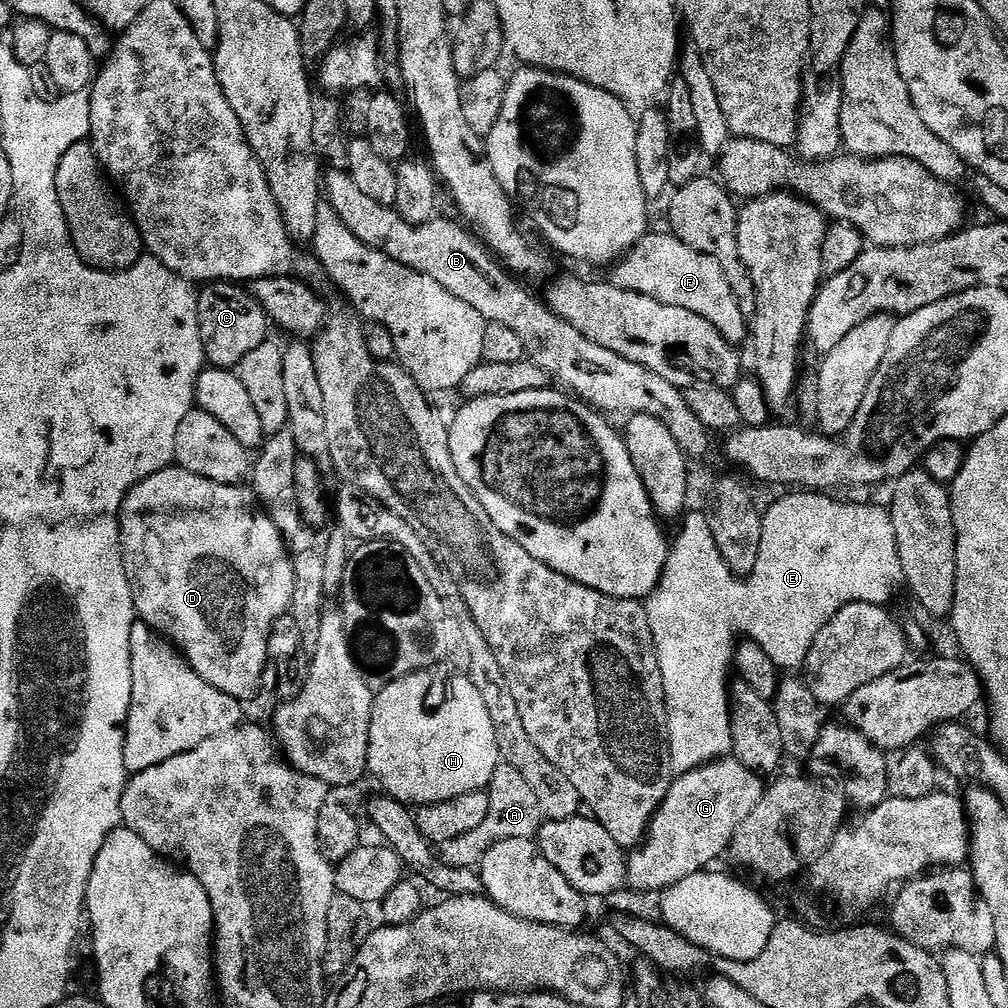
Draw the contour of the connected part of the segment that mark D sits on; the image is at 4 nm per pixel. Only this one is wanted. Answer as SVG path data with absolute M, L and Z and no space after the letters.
M173 466L164 468L158 474L138 482L126 494L126 498L120 507L120 545L124 555L124 565L128 581L132 587L132 597L136 607L137 617L143 623L148 624L156 632L159 632L165 640L171 642L178 649L181 656L188 661L191 668L199 674L210 686L222 690L222 694L230 694L230 698L241 702L249 702L260 692L264 684L264 671L270 668L270 645L274 625L289 615L294 598L294 566L292 556L286 545L285 537L270 522L267 512L264 510L260 499L251 487L243 483L223 484L222 482L210 482L210 478L202 478L198 474L190 474L190 470Z

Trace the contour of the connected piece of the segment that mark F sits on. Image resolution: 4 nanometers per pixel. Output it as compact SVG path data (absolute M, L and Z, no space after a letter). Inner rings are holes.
M644 235L611 269L610 282L622 290L666 302L666 306L691 310L698 318L706 318L706 322L717 328L732 345L740 346L743 340L745 343L750 336L750 320L742 314L742 306L738 306L734 290L730 290L730 282L726 282L726 274L722 274L722 266L718 266L714 258L686 246L686 242L674 235L652 235Z

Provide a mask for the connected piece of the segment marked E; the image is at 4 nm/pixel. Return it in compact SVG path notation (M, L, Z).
M792 490L789 496L784 496L781 500L776 500L769 506L768 512L763 513L764 521L762 522L762 546L758 554L758 566L746 578L735 576L726 566L714 538L710 534L710 526L706 523L705 517L696 512L689 511L683 517L684 525L680 528L676 540L671 541L668 549L668 561L664 567L664 572L660 575L658 586L647 596L644 609L650 622L650 630L654 638L654 646L658 654L658 666L662 670L662 686L664 687L664 705L668 715L668 753L670 754L670 766L676 776L686 774L695 768L701 768L704 764L711 764L713 760L723 760L732 752L732 735L730 734L730 714L728 706L730 703L730 673L734 668L736 658L736 645L738 638L747 638L758 642L770 658L782 670L788 668L805 667L808 655L812 649L814 638L842 610L847 604L879 604L887 605L888 599L895 594L904 584L904 571L902 562L898 558L898 546L894 538L894 522L892 521L891 511L887 507L879 508L878 505L872 504L843 504L840 500L831 500L831 495L821 494L816 490Z

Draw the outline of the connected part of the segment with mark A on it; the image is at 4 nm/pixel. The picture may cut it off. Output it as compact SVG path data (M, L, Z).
M500 763L494 770L492 780L486 789L490 798L490 810L486 814L486 822L470 830L470 834L462 834L462 838L454 838L454 842L439 845L438 855L447 866L475 869L482 862L486 850L490 846L498 846L498 842L506 842L510 838L533 839L539 833L541 824L545 823L542 810L538 806L538 797L530 790L530 782L514 770L514 766Z

